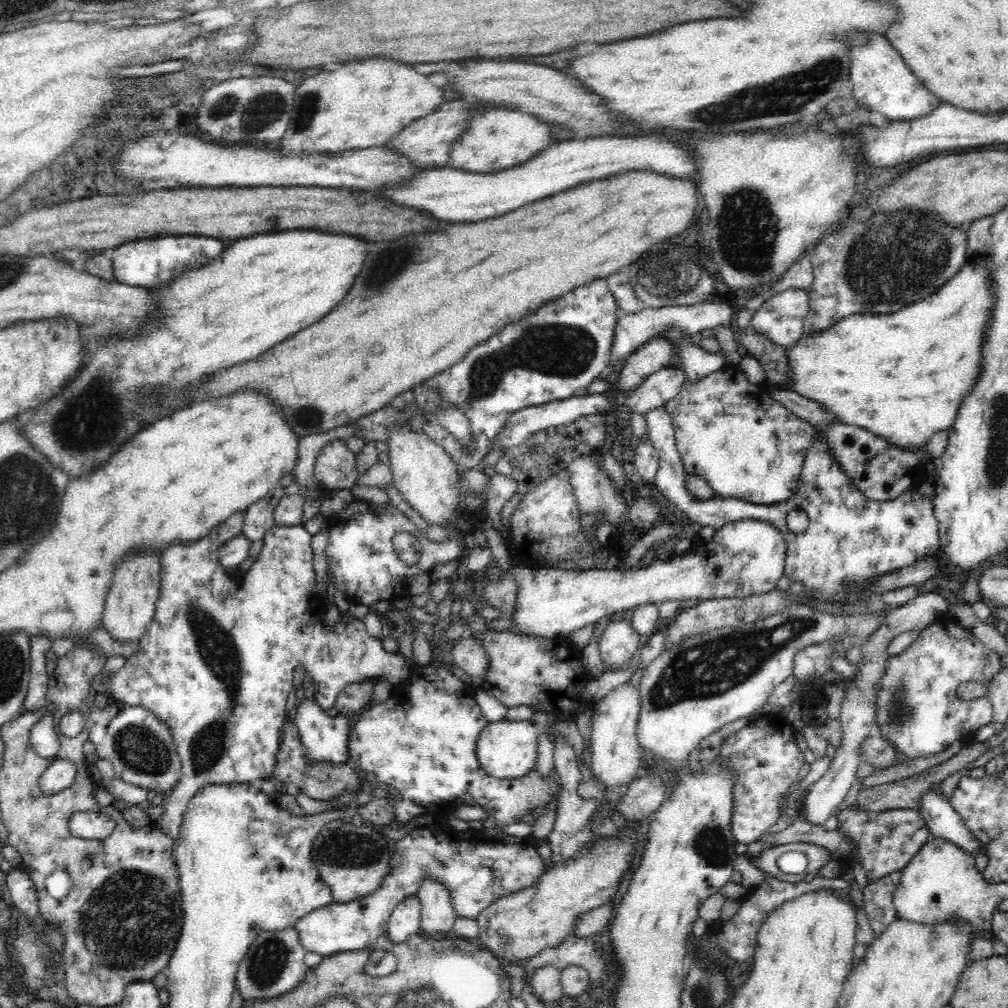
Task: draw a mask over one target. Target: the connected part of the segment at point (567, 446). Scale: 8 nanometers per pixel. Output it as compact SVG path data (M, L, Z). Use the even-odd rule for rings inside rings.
M600 413L580 416L570 424L531 434L522 444L507 449L495 469L498 474L514 479L517 482L517 492L523 495L552 475L565 473L566 466L574 459L601 447L606 434L606 420Z

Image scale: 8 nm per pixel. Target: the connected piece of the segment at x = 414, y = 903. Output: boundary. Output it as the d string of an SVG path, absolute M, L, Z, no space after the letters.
M416 895L405 898L390 915L387 932L394 944L406 942L412 935L420 934L421 902Z

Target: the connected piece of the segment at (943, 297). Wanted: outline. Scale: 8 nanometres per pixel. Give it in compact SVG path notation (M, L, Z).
M964 264L936 292L926 296L926 298L920 298L920 300L910 303L910 306L904 306L902 310L898 310L894 314L857 313L836 322L836 324L832 324L826 330L820 330L820 332L814 332L814 334L802 332L800 338L792 346L784 347L784 353L788 357L788 374L786 374L785 388L797 392L804 398L822 404L824 410L828 410L832 414L834 422L862 428L896 447L904 449L904 451L923 451L927 448L928 440L934 433L946 431L950 428L958 414L962 396L970 392L970 388L974 386L974 382L978 378L980 358L982 358L982 336L984 336L984 328L986 328L988 319L991 316L990 308L992 308L992 304L994 304L994 297L990 293L988 269L984 269L980 265L974 267L974 265Z

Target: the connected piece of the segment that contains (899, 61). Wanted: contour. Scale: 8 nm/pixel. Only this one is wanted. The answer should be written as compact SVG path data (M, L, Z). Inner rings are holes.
M870 34L868 44L850 47L850 61L853 98L869 112L880 113L890 122L926 117L941 104L936 96L925 90L922 81L910 70L902 55L891 46L885 36Z

